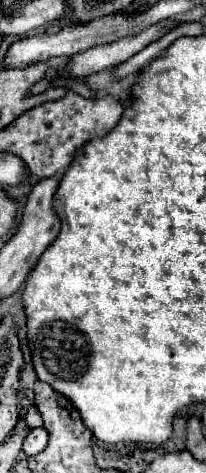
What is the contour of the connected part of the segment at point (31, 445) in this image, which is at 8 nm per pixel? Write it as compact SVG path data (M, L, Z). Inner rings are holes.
M37 427L37 429L31 429L29 435L25 437L25 443L23 443L23 453L27 455L35 455L35 453L41 453L49 443L49 433L43 429L43 427Z

